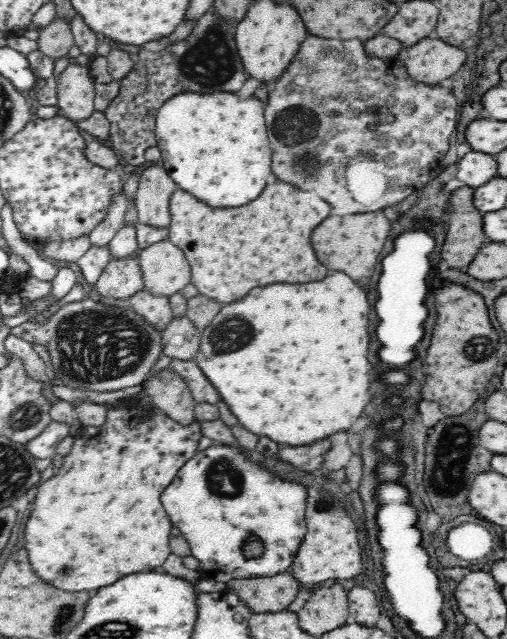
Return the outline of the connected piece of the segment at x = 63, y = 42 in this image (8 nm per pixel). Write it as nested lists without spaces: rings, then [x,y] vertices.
[[[55,18],[48,26],[41,29],[36,40],[36,49],[54,62],[68,56],[72,46],[74,46],[74,37],[71,25],[60,18]]]

